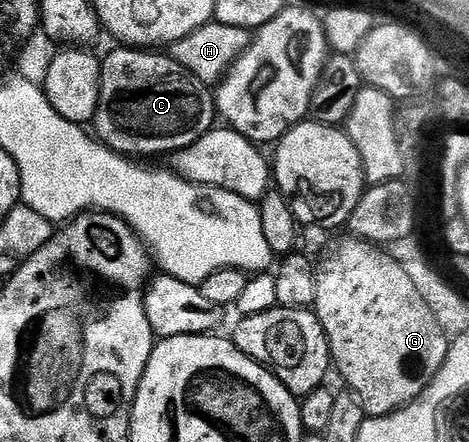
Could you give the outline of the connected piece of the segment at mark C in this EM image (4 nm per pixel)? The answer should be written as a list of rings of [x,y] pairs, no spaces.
[[[120,49],[103,56],[100,65],[100,96],[94,120],[99,142],[125,157],[136,155],[165,155],[186,149],[212,130],[217,118],[216,101],[209,84],[204,83],[190,69],[182,69],[171,54],[156,55],[152,49]]]

